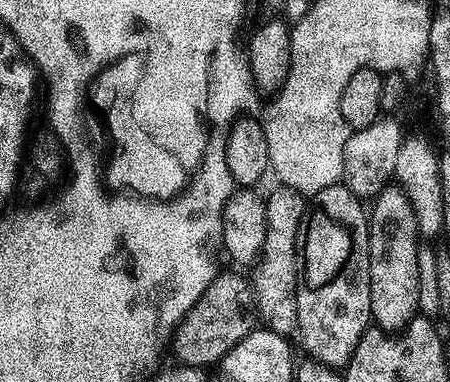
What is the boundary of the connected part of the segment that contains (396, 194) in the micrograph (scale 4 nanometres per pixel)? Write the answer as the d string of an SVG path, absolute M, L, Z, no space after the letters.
M390 184L372 199L369 219L369 291L371 292L372 321L376 329L386 332L400 332L409 325L411 319L418 317L419 311L419 233L415 212L408 198L398 185Z

